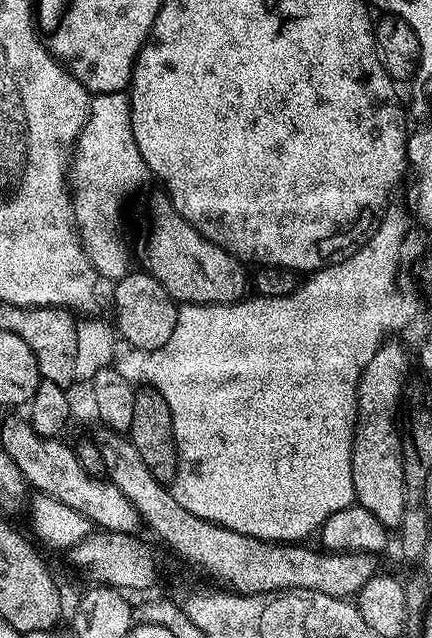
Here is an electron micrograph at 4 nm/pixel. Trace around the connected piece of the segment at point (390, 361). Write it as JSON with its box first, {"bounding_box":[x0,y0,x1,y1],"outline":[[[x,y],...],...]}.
{"bounding_box":[351,340,407,528],"outline":[[[395,340],[380,346],[359,381],[359,415],[355,418],[351,453],[355,502],[373,512],[373,516],[377,516],[377,520],[388,528],[399,528],[406,510],[405,475],[402,471],[403,434],[401,424],[399,428],[399,422],[395,419],[399,414],[399,397],[406,382],[407,354]]]}

